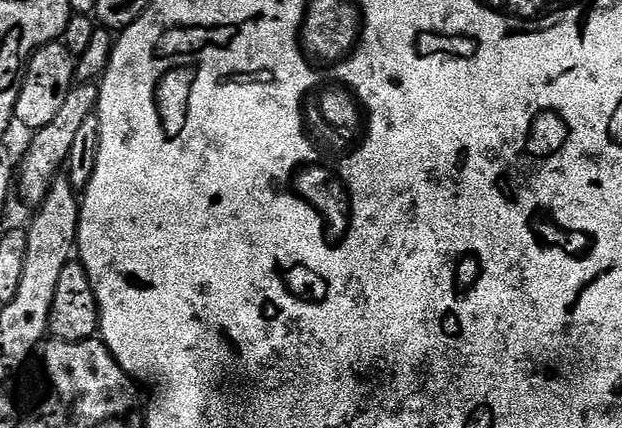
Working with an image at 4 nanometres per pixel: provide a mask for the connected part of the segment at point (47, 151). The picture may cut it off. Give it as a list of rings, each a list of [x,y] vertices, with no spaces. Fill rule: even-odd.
[[[75,83],[71,88],[68,98],[64,98],[64,107],[56,113],[56,118],[48,122],[48,126],[37,129],[33,133],[34,141],[26,152],[26,157],[20,160],[20,167],[16,172],[16,188],[22,191],[22,196],[31,206],[42,203],[42,199],[48,194],[52,182],[59,175],[60,169],[67,163],[69,151],[72,150],[72,142],[79,133],[80,126],[86,121],[89,115],[96,112],[98,107],[97,83],[79,84]]]

